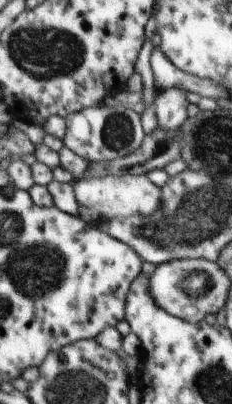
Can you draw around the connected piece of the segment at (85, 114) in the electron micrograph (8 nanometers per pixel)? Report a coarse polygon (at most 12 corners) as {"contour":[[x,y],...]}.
{"contour":[[104,104],[71,113],[65,145],[90,163],[142,148],[142,114]]}

